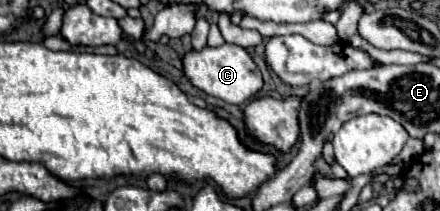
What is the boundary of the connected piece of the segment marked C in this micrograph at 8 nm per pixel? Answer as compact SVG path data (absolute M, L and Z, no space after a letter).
M222 44L218 48L204 48L200 52L190 52L184 58L184 74L190 82L210 96L216 96L228 104L246 104L262 90L262 74L250 54L236 44Z

